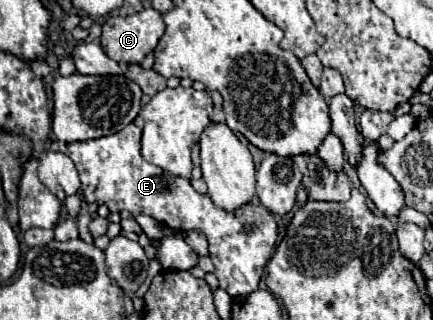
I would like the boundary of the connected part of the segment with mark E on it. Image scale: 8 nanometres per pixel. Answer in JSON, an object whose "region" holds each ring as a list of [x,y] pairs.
{"region":[[[127,125],[119,133],[89,139],[81,143],[53,141],[51,149],[67,155],[81,177],[81,191],[87,203],[95,201],[107,205],[109,211],[129,211],[133,215],[149,215],[159,223],[173,227],[181,233],[199,231],[209,241],[209,255],[215,265],[219,287],[231,297],[249,295],[259,287],[265,265],[275,251],[277,223],[269,209],[263,205],[245,203],[233,213],[217,207],[209,195],[197,193],[189,179],[175,177],[157,165],[151,165],[141,155],[141,129]]]}

